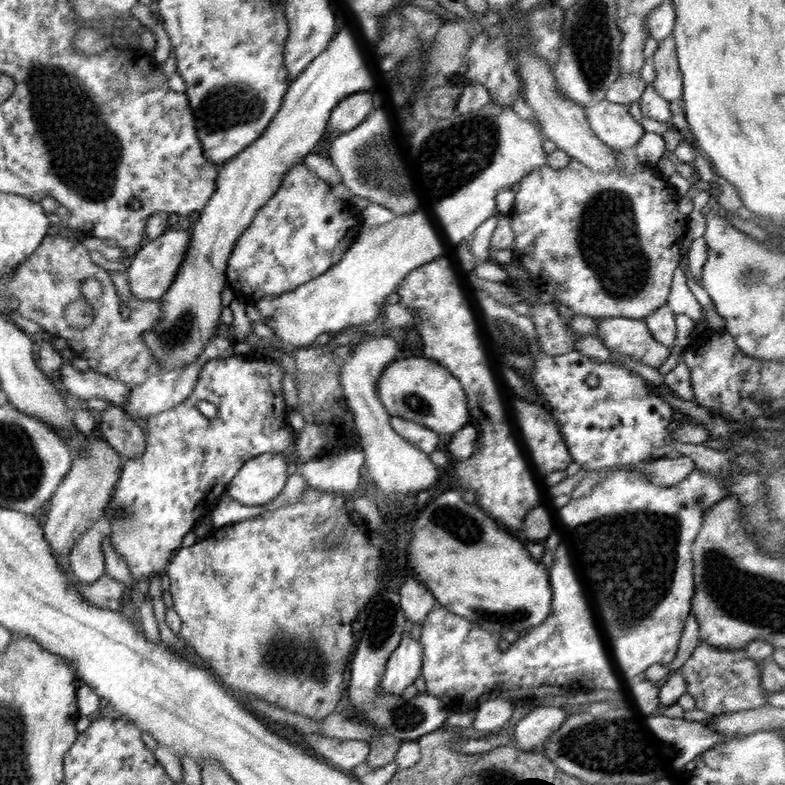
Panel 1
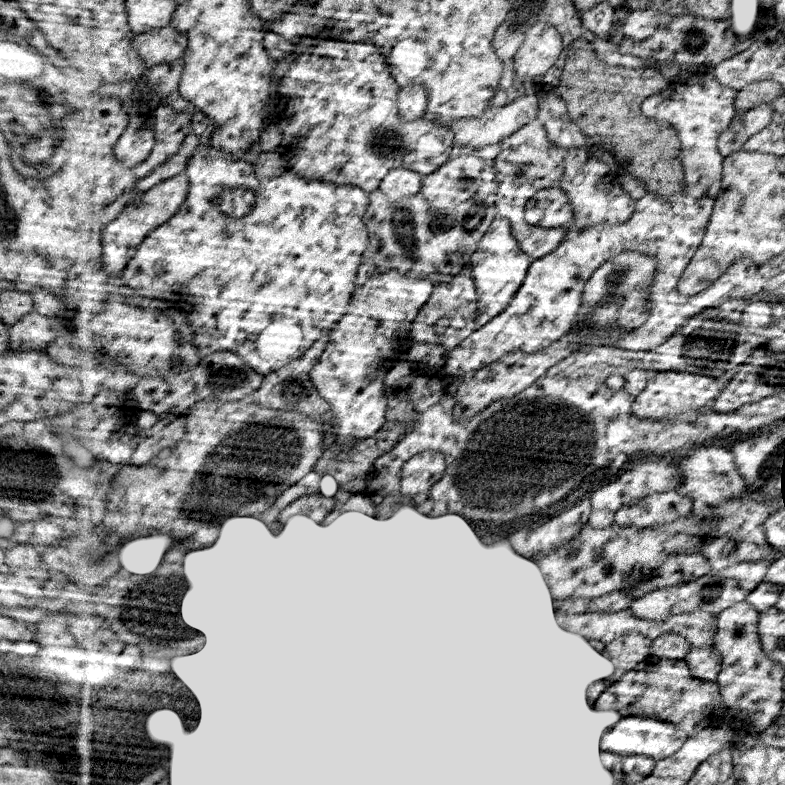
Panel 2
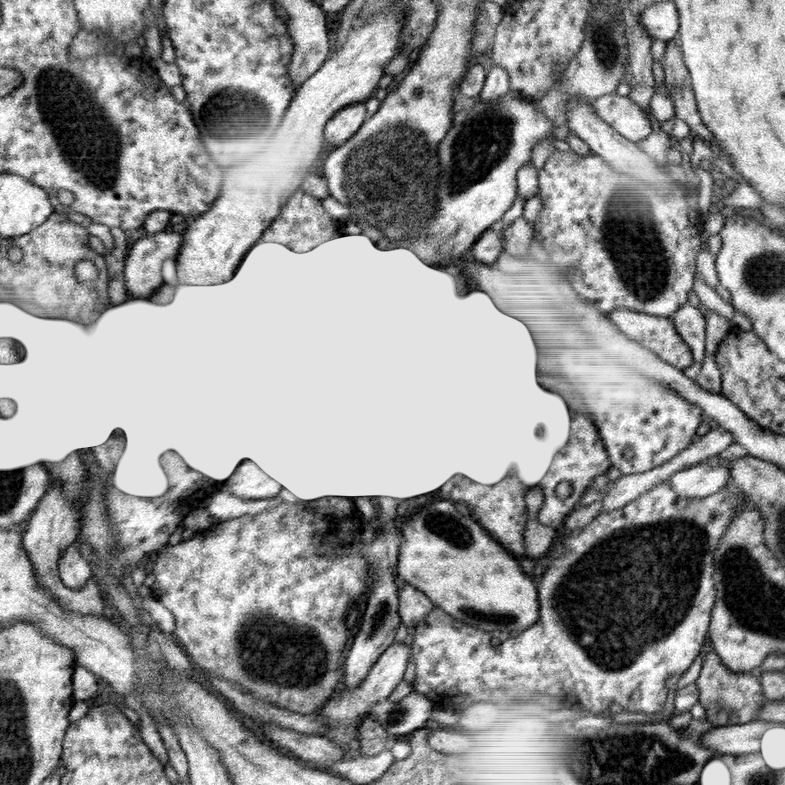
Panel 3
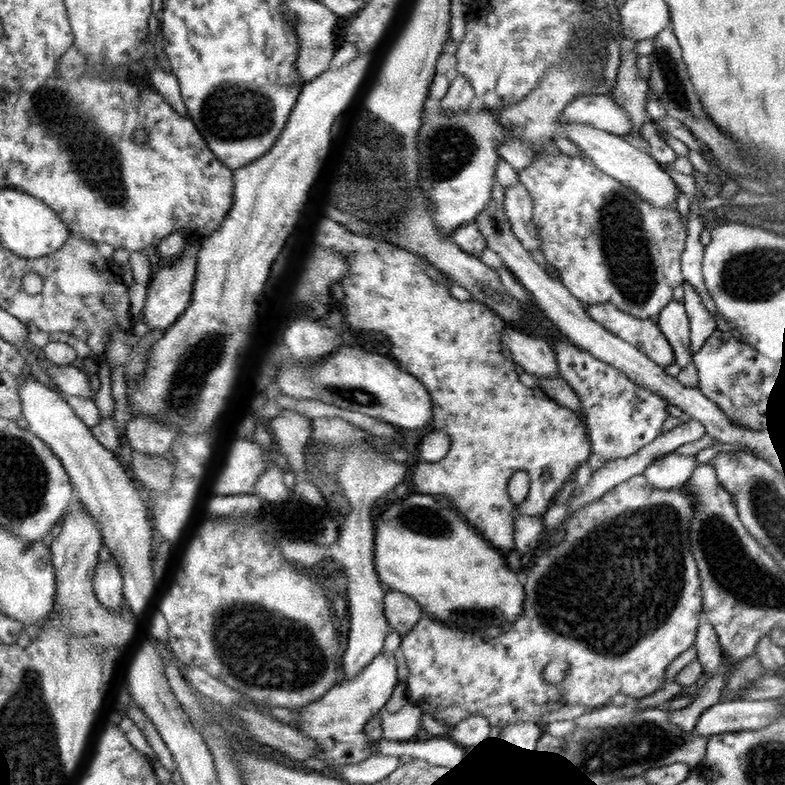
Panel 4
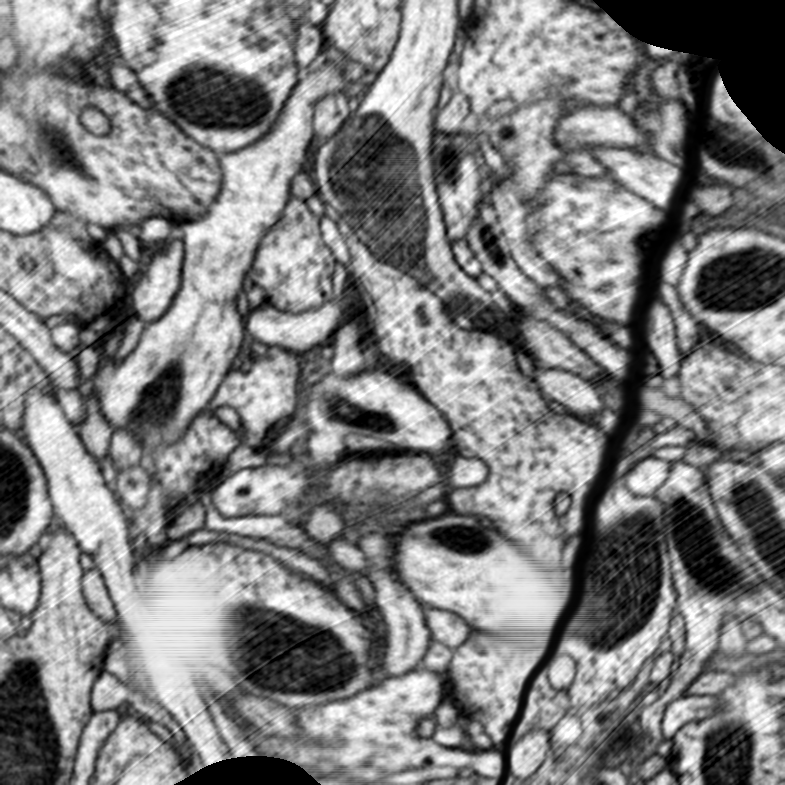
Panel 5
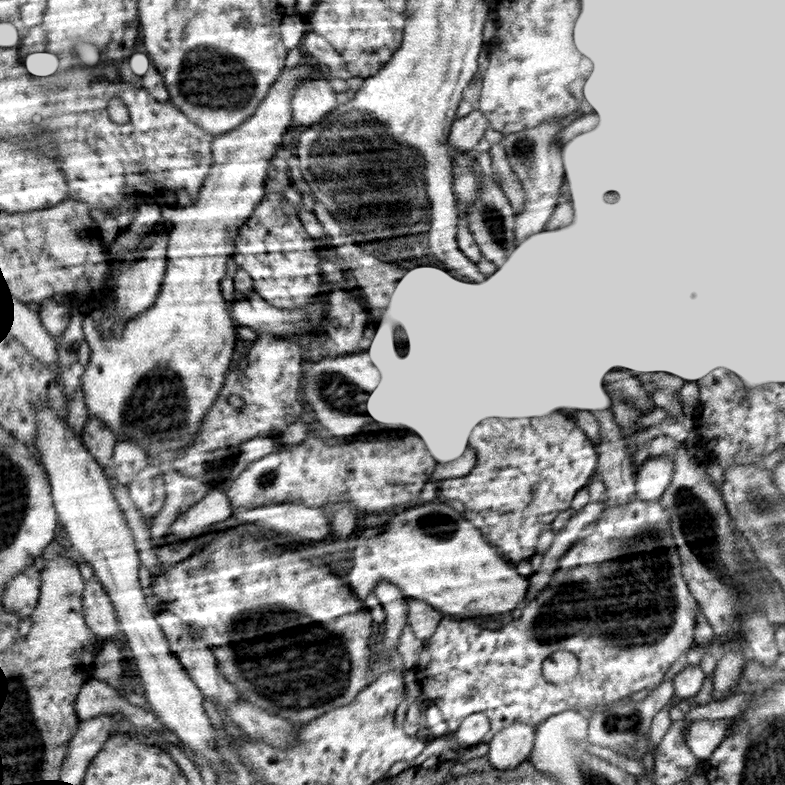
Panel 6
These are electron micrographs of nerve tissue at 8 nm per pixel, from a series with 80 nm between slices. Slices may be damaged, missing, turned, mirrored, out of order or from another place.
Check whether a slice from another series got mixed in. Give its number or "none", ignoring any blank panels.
2

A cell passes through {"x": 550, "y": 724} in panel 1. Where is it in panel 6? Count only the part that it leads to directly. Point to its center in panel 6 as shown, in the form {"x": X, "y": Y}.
{"x": 508, "y": 749}

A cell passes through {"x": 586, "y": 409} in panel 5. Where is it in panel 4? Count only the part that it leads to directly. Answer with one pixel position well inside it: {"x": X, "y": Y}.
{"x": 536, "y": 356}

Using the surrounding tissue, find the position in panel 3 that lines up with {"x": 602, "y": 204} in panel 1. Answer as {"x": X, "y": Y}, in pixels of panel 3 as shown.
{"x": 617, "y": 196}

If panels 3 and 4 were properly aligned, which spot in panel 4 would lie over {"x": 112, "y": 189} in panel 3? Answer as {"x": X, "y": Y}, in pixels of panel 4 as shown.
{"x": 122, "y": 210}

